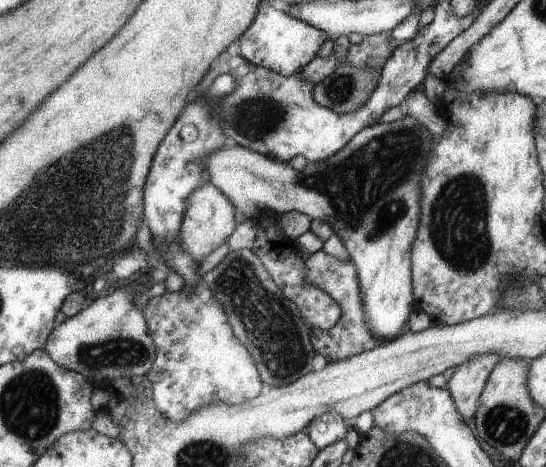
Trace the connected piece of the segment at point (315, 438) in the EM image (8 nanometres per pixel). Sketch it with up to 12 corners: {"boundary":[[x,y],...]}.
{"boundary":[[335,412],[317,417],[304,432],[322,450],[344,440],[349,428]]}

